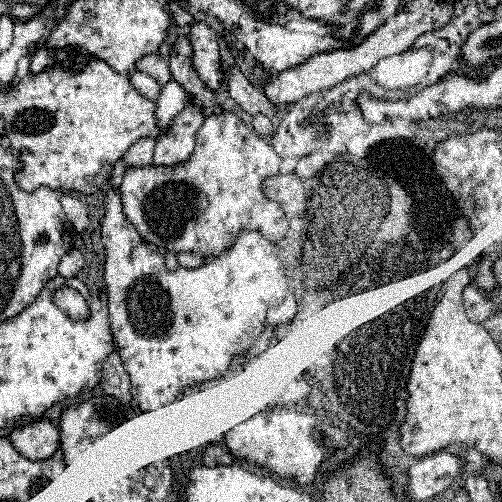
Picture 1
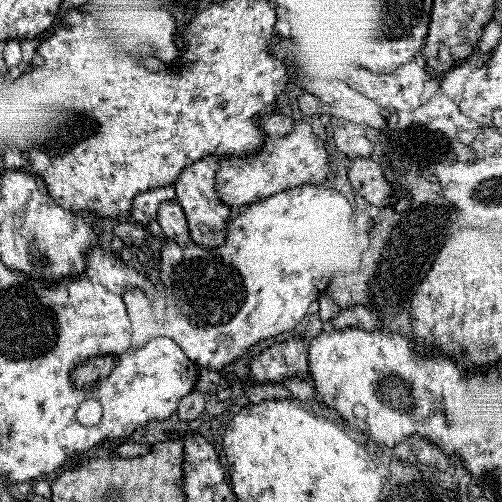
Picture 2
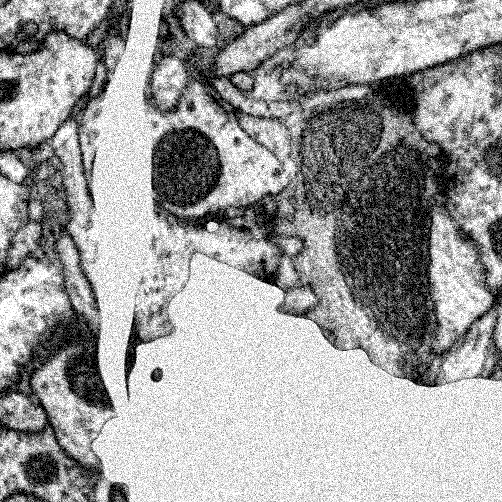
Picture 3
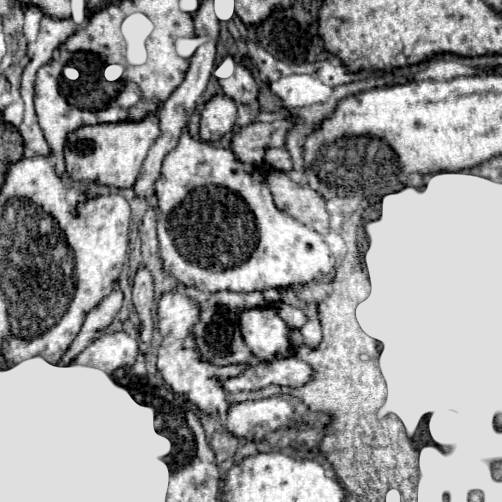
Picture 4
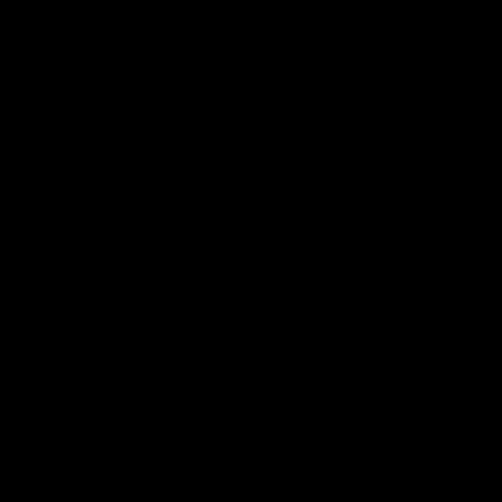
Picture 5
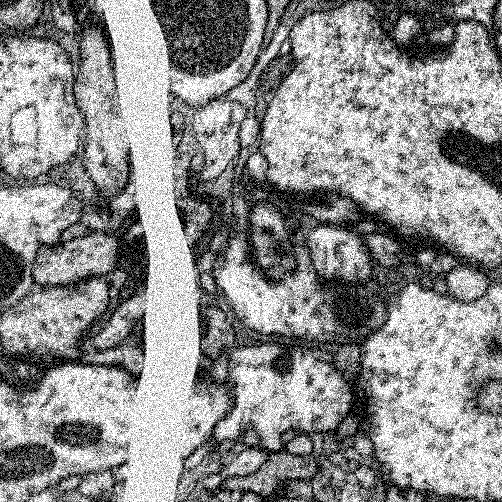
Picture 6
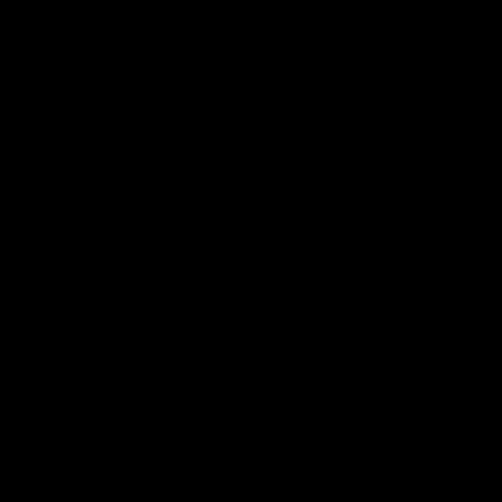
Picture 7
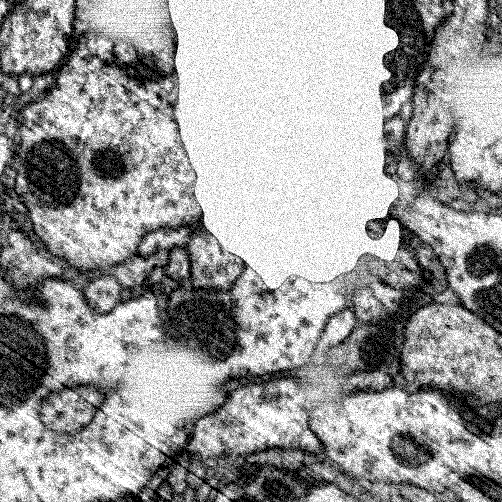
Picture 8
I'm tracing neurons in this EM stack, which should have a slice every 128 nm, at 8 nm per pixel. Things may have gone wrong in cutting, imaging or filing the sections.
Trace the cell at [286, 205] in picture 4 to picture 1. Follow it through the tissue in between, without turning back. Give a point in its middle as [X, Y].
[287, 189]

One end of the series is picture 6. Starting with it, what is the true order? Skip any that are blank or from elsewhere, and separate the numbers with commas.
6, 8, 2, 1, 3, 4

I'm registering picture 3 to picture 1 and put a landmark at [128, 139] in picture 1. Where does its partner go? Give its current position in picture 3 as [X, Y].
[84, 104]

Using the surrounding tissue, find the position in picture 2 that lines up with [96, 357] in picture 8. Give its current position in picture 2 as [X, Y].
[111, 321]

